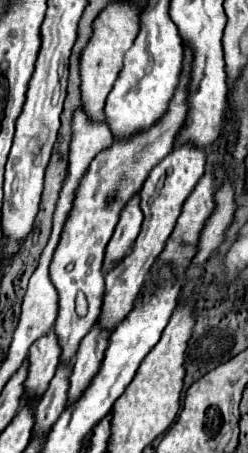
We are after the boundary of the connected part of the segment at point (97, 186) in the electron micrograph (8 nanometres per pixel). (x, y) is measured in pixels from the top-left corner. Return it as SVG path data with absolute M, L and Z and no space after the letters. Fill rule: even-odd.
M189 50L185 52L183 76L173 96L173 104L169 104L169 116L165 116L165 120L157 128L151 128L149 132L141 132L141 136L133 136L133 140L125 140L125 144L117 144L117 140L113 140L113 146L101 152L101 156L93 160L87 176L83 176L79 184L75 206L69 212L67 224L61 234L61 242L51 262L51 280L59 292L59 316L55 324L55 334L61 346L61 356L59 356L61 364L71 364L71 360L79 350L81 340L87 336L87 332L93 328L97 320L97 312L101 308L101 292L105 286L103 282L105 248L113 236L113 230L119 220L119 212L125 206L125 200L129 200L129 196L133 196L133 192L137 192L143 186L151 168L171 152L173 136L177 136L177 128L181 128L181 120L185 120L185 76L189 76L185 68L189 68ZM79 292L83 292L87 300L85 314L77 312Z

